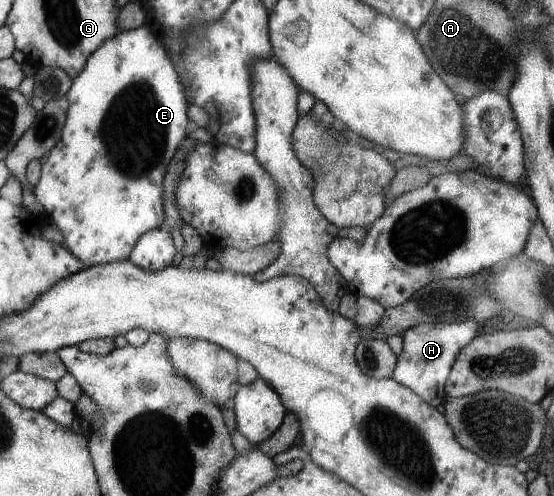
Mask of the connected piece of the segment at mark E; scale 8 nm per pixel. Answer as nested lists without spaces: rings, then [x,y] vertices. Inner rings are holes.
[[[145,23],[130,31],[121,31],[118,36],[112,37],[106,44],[94,53],[87,61],[86,67],[78,77],[72,80],[70,91],[67,93],[68,101],[71,103],[70,111],[67,113],[66,127],[63,128],[63,137],[51,152],[42,160],[41,176],[38,185],[33,187],[36,201],[43,205],[44,211],[48,215],[50,222],[54,222],[56,227],[64,235],[63,245],[75,254],[79,261],[87,266],[106,264],[113,261],[124,261],[130,259],[131,251],[138,243],[143,233],[152,229],[163,227],[164,209],[166,208],[166,198],[164,195],[164,180],[166,179],[168,165],[178,152],[178,147],[182,139],[186,137],[188,131],[188,103],[186,103],[186,93],[182,79],[179,77],[175,63],[172,61],[163,41],[153,29]]]

